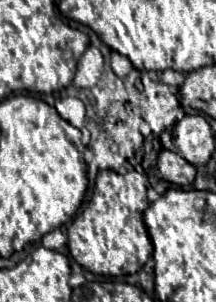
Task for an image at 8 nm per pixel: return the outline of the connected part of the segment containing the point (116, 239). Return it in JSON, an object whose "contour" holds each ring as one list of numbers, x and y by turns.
{"contour":[[100,171,88,207,68,225,68,249,76,263,92,273,114,277,134,275,142,269,152,255,152,241,142,223,142,213,148,207,146,183,146,175,136,171,128,171,126,175]]}

